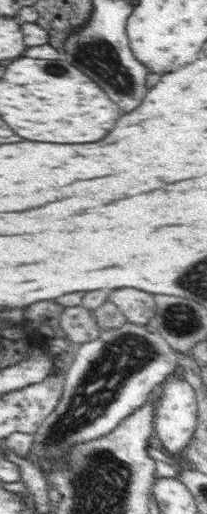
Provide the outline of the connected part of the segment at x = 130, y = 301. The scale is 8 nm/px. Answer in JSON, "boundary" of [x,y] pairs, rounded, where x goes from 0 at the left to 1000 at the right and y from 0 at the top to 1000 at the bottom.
{"boundary":[[[657,560],[551,564],[531,586],[599,609],[618,628],[725,632],[758,599],[744,574]]]}

